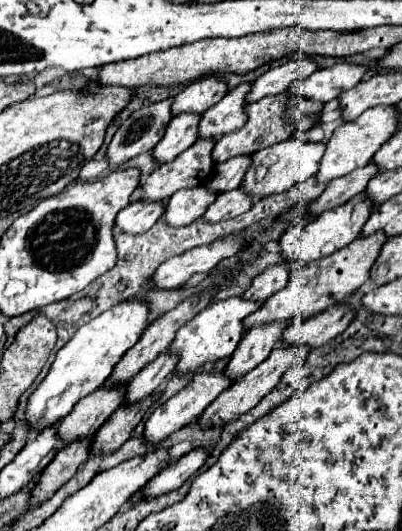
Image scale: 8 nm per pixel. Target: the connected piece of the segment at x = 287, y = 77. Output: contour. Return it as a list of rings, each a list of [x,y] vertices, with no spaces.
[[[297,54],[295,58],[287,60],[285,64],[275,66],[271,70],[267,70],[263,76],[259,76],[251,84],[251,90],[245,96],[245,104],[253,104],[265,96],[283,94],[293,82],[299,82],[299,80],[311,76],[315,70],[317,70],[317,64],[313,62],[313,58],[309,58],[305,54]]]

